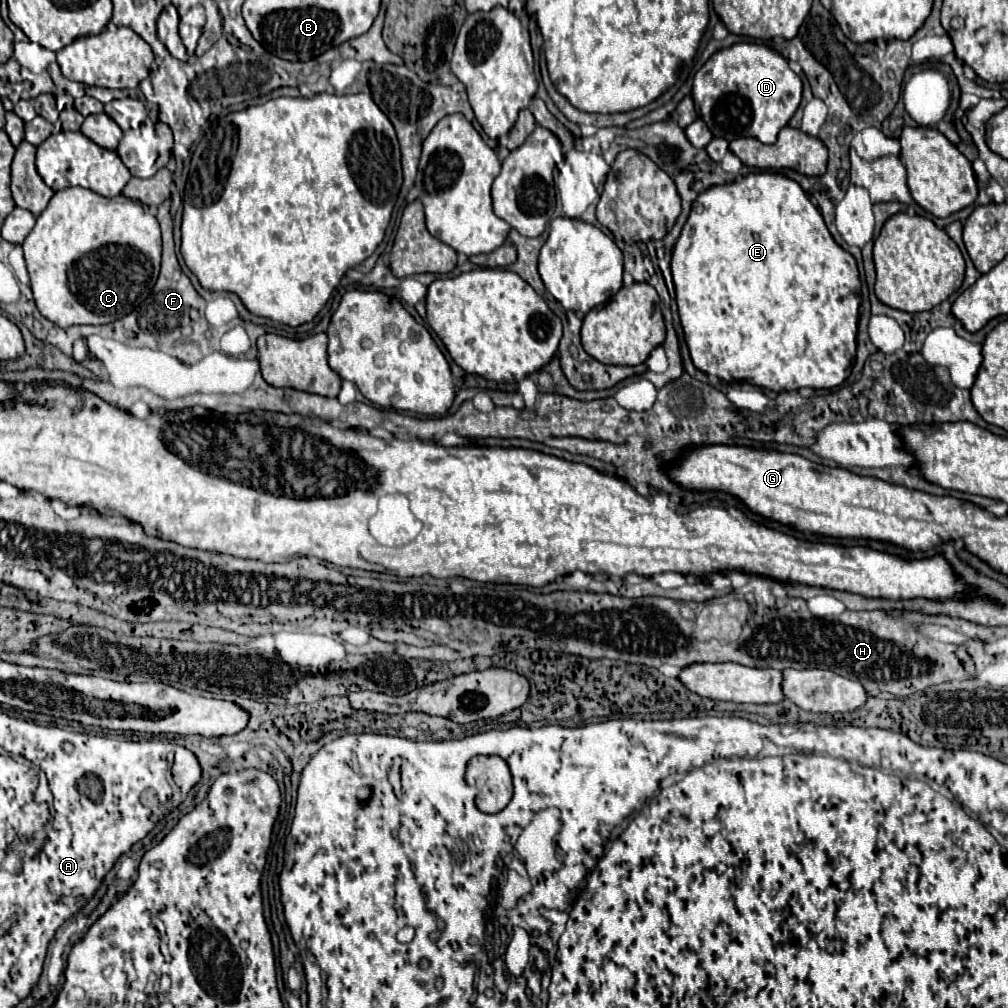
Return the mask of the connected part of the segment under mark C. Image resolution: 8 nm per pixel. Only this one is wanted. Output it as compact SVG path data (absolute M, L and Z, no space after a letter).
M67 187L57 191L47 209L37 217L33 231L23 243L23 251L33 297L43 317L65 329L71 325L103 325L125 317L151 293L159 275L161 231L149 209L133 199L123 195L107 199L83 187Z

